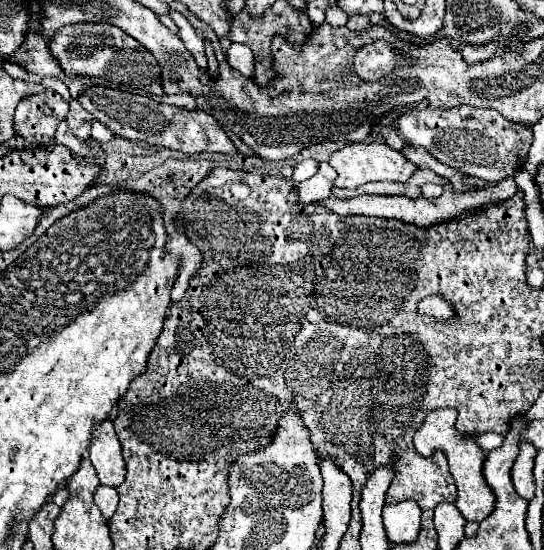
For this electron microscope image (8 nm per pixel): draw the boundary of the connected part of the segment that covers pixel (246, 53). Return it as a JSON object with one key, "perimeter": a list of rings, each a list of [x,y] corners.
{"perimeter":[[[230,45],[226,51],[226,61],[232,69],[240,71],[246,77],[252,77],[254,73],[254,53],[248,45]]]}

